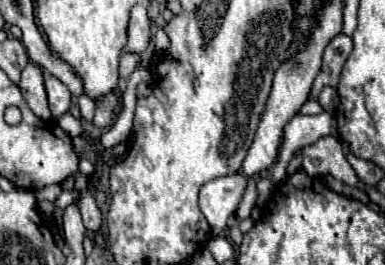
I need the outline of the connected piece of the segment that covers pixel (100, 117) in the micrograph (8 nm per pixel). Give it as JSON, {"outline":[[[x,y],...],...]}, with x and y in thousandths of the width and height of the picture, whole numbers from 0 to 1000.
{"outline":[[[296,340],[296,347],[281,355],[281,362],[270,362],[270,370],[255,385],[239,468],[255,475],[255,483],[275,483],[275,475],[286,475],[291,453],[296,453],[291,415],[296,415],[301,392],[306,392],[306,340]]]}

